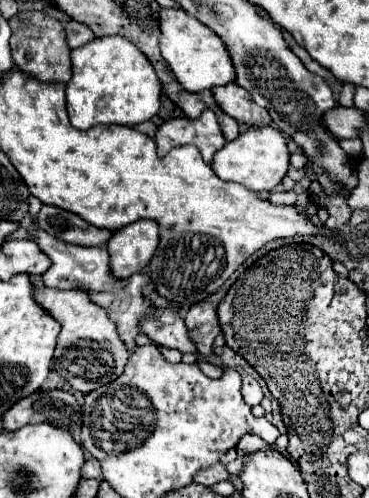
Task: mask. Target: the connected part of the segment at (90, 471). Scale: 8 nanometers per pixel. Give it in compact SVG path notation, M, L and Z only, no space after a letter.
M85 455L83 477L95 477L95 479L101 479L101 467L99 467L99 461L93 459L91 455Z

